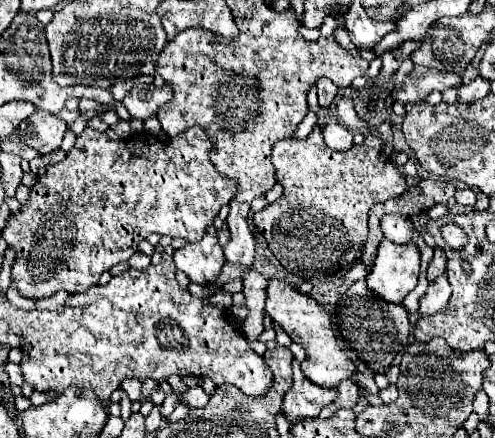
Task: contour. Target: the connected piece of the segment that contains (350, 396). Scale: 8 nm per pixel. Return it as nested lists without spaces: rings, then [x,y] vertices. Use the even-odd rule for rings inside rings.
[[[345,380],[345,382],[339,384],[337,390],[339,390],[337,400],[331,402],[329,406],[325,406],[325,408],[321,410],[321,414],[319,414],[319,418],[329,418],[329,414],[337,412],[339,408],[353,408],[353,406],[355,406],[355,402],[357,402],[357,398],[359,398],[359,390],[357,390],[357,386],[355,386],[353,382]]]

